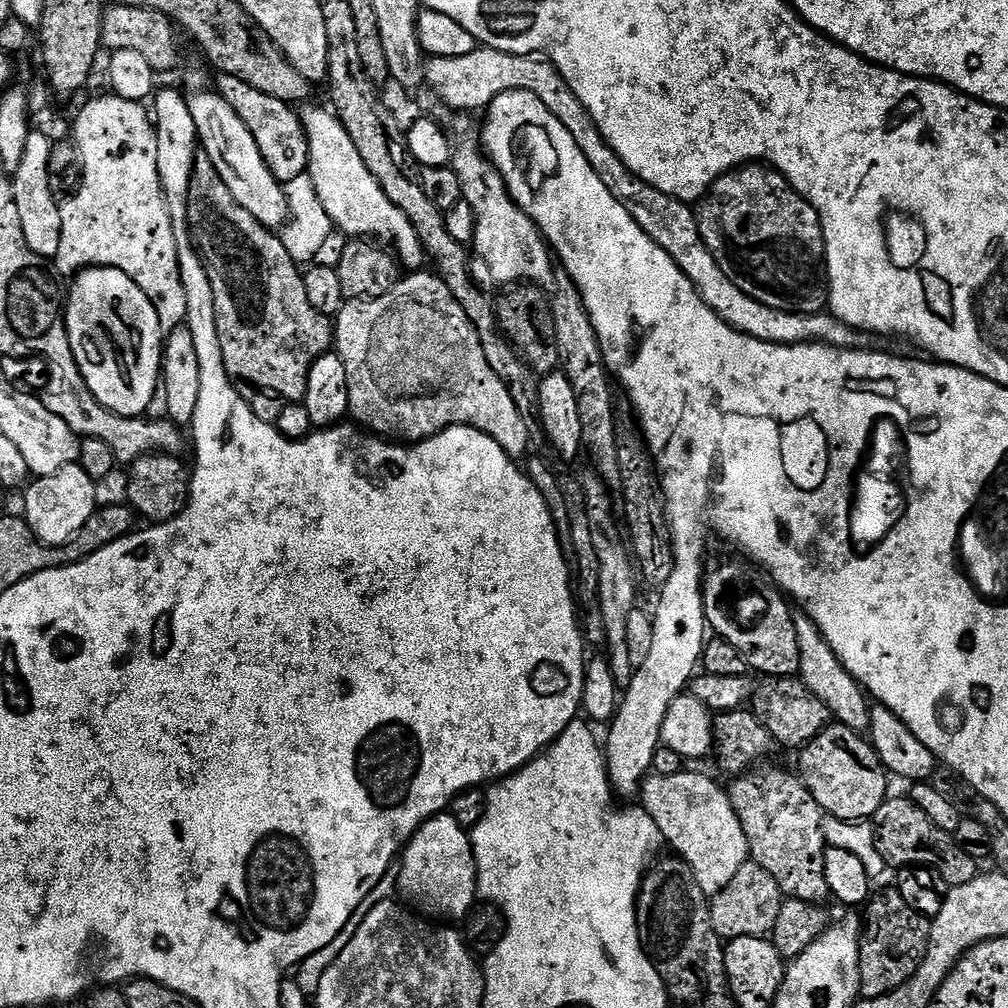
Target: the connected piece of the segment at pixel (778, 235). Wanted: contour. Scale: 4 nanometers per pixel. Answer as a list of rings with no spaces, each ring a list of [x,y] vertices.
[[[749,162],[719,176],[699,201],[696,221],[702,242],[742,294],[783,312],[820,314],[829,307],[820,219],[775,168]]]

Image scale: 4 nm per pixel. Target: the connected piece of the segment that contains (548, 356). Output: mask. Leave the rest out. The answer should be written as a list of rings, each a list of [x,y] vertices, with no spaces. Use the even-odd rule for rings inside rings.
[[[512,286],[504,293],[501,291],[496,302],[496,323],[537,376],[546,377],[560,368],[552,306],[545,289],[539,286]]]

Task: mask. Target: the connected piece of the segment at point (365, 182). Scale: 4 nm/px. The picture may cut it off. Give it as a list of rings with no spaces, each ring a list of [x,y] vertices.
[[[305,103],[299,109],[300,121],[307,134],[307,173],[314,182],[319,201],[322,202],[323,209],[333,225],[339,231],[344,231],[345,237],[367,238],[369,241],[387,246],[405,269],[423,269],[426,264],[426,253],[418,238],[418,230],[414,230],[410,218],[406,218],[406,214],[402,214],[402,210],[398,210],[398,206],[394,206],[394,202],[386,198],[382,186],[378,186],[378,178],[374,178],[374,174],[366,170],[362,154],[358,154],[354,142],[350,142],[350,134],[346,134],[345,127],[335,113],[327,107],[324,109],[312,103]]]

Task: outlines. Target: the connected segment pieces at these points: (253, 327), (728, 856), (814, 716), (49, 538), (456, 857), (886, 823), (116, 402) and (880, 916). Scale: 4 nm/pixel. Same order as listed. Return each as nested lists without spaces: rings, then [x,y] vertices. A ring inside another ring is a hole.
[[[202,150],[197,151],[194,170],[190,178],[188,230],[192,233],[192,243],[206,266],[206,274],[210,278],[210,286],[214,290],[214,310],[218,318],[218,342],[222,346],[222,362],[226,366],[228,376],[231,378],[233,384],[236,385],[240,397],[247,402],[250,410],[254,410],[254,414],[258,414],[258,418],[275,422],[286,406],[298,404],[303,401],[304,395],[306,394],[306,382],[310,374],[310,366],[314,366],[317,358],[325,355],[333,347],[333,321],[327,316],[318,314],[318,310],[314,310],[314,306],[310,306],[310,297],[307,296],[306,286],[304,285],[304,272],[302,271],[301,265],[295,264],[290,258],[283,239],[273,229],[263,228],[254,218],[254,214],[250,214],[250,210],[246,210],[240,205],[238,198],[234,198],[234,194],[230,194],[230,186],[226,186],[226,182],[222,182],[222,174],[218,174],[218,170],[214,170],[214,162],[210,162],[210,158]]]
[[[687,770],[673,776],[649,775],[642,785],[642,807],[654,818],[658,830],[663,834],[667,847],[672,847],[677,857],[687,862],[698,886],[702,886],[704,893],[717,896],[726,886],[730,886],[738,870],[749,863],[748,839],[746,830],[742,830],[742,822],[738,822],[738,814],[730,802],[727,791],[719,788],[717,781],[700,773]]]
[[[770,676],[761,679],[752,693],[750,710],[758,718],[758,722],[766,726],[766,730],[779,747],[781,744],[782,747],[793,750],[806,747],[830,723],[826,702],[822,702],[818,694],[807,688],[803,680],[791,676]]]
[[[79,462],[62,466],[58,474],[35,477],[27,485],[23,493],[25,496],[22,515],[32,533],[43,544],[66,544],[78,535],[82,526],[86,526],[88,519],[96,513],[95,489],[96,481],[90,478],[90,474],[86,474],[86,470],[82,470]]]
[[[451,814],[431,816],[404,845],[398,867],[400,877],[396,879],[396,887],[399,899],[417,913],[427,914],[440,922],[463,921],[477,903],[472,838]]]
[[[889,798],[876,811],[874,817],[876,844],[878,853],[892,870],[910,868],[913,865],[928,865],[936,868],[938,874],[951,887],[957,888],[970,882],[978,875],[978,862],[962,850],[953,833],[942,830],[942,826],[934,826],[924,811],[911,798],[895,800]]]
[[[85,268],[71,284],[66,296],[68,337],[74,358],[82,370],[82,378],[86,378],[86,386],[90,386],[96,401],[112,412],[133,418],[143,417],[152,399],[158,396],[166,343],[165,333],[160,330],[158,314],[150,298],[146,298],[138,285],[117,268]]]
[[[891,886],[885,892],[878,892],[869,899],[866,905],[868,920],[866,916],[860,937],[860,971],[858,975],[860,994],[866,1000],[882,998],[882,994],[890,994],[894,990],[898,990],[898,986],[905,984],[915,974],[918,966],[922,966],[922,962],[926,958],[926,950],[930,946],[930,934],[932,933],[932,920],[919,913],[918,910],[914,910],[899,890]]]

